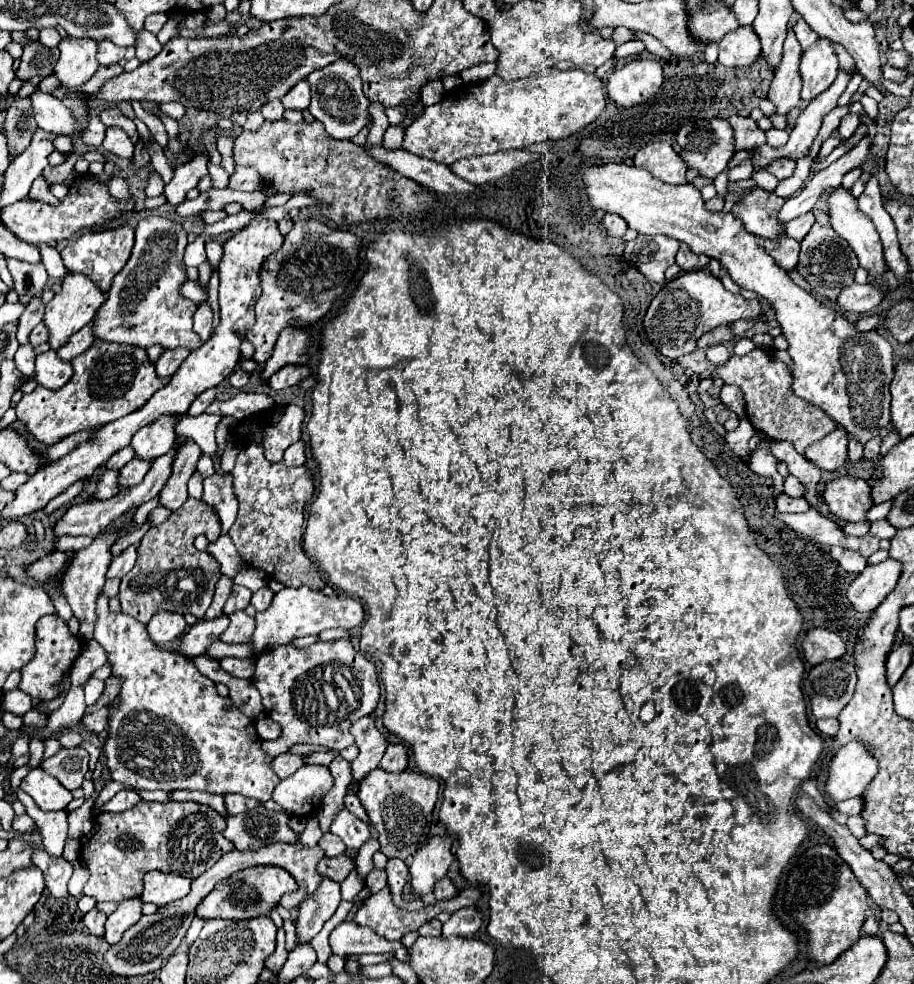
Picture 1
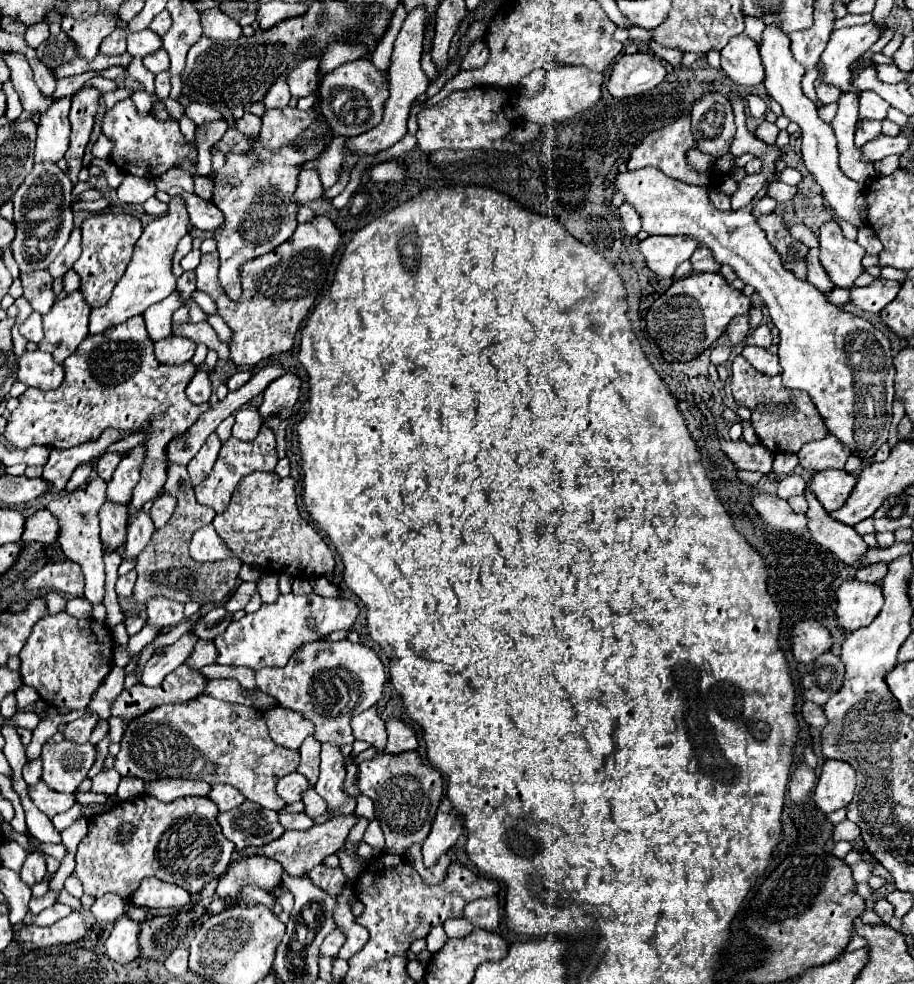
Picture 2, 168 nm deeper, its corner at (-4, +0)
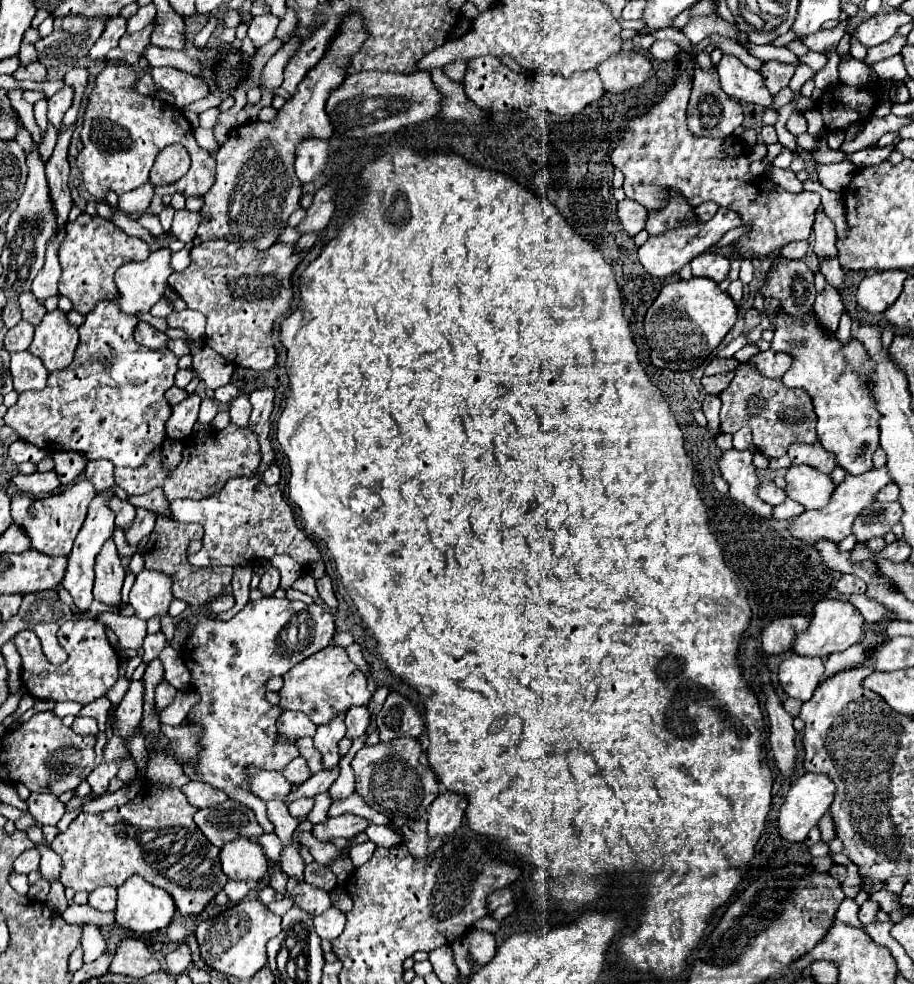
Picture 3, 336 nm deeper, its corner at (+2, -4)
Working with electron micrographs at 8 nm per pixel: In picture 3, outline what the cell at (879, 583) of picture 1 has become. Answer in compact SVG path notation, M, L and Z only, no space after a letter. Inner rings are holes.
M822 599L814 605L812 619L810 619L806 631L796 635L792 653L826 659L832 653L846 651L850 645L854 645L862 639L862 623L864 623L862 615L858 615L858 611L850 603L840 603L834 599Z

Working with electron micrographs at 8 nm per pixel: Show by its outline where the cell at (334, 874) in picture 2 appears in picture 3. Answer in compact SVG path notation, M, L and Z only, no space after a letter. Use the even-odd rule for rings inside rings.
M298 883L290 891L290 897L292 897L292 903L296 907L300 907L306 913L310 913L312 917L320 915L322 911L326 911L332 905L332 901L330 901L330 897L328 897L326 891L310 887L308 883Z

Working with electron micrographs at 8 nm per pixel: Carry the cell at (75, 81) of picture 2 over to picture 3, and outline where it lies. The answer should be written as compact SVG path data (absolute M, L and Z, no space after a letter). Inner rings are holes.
M28 63L28 65L20 65L14 75L14 79L32 79L32 81L44 81L46 79L46 67L42 63Z

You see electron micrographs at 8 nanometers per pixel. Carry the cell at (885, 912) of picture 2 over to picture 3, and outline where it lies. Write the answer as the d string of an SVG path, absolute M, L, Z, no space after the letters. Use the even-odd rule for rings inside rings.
M868 899L862 907L860 907L860 911L858 911L858 919L866 925L866 923L874 923L876 921L876 913L878 913L878 903L874 903L872 899Z

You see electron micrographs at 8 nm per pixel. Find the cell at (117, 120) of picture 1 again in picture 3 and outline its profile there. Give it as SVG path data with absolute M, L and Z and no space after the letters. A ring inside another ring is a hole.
M124 63L106 65L106 69L96 77L96 85L88 97L80 131L84 149L76 157L76 165L82 173L84 187L88 189L94 201L106 201L108 191L114 191L116 195L134 191L148 181L148 173L154 165L156 155L172 143L182 143L190 153L192 167L176 183L156 187L156 195L164 197L182 193L186 199L192 195L202 197L214 183L214 157L198 147L192 135L192 125L188 123L182 111L158 97L136 93L134 87L138 75L134 69L128 67L130 65Z

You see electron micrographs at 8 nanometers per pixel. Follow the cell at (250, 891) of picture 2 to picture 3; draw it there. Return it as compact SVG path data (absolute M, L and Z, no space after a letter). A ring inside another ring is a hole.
M232 879L232 881L226 883L224 891L228 893L230 901L240 901L240 899L244 899L250 893L250 883L248 881L234 881Z

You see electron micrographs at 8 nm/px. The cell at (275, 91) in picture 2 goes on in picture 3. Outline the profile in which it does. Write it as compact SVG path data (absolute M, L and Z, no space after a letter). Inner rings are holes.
M290 41L286 43L270 61L268 65L264 67L262 71L262 79L260 79L260 85L264 85L266 89L276 89L282 85L282 71L284 71L284 65L288 63L290 55L294 53L294 49L298 47L298 41Z

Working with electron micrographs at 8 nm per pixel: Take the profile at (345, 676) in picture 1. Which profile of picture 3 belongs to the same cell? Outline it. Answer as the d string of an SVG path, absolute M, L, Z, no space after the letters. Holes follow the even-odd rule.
M328 645L326 649L294 665L284 675L284 687L280 689L280 707L302 711L316 725L322 725L322 723L328 723L338 711L346 711L356 705L368 705L370 697L372 693L368 691L364 673L348 659L342 647Z

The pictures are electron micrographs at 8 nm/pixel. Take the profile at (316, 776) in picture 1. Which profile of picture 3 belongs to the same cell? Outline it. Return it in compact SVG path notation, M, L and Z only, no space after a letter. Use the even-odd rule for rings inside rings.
M258 771L250 783L248 789L262 801L272 801L272 799L284 799L290 793L290 783L286 777L280 775L280 771Z

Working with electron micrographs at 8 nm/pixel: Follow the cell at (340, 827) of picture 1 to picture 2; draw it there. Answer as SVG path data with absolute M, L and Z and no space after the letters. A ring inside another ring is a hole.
M324 743L322 745L322 763L320 763L320 777L314 791L328 803L330 819L340 815L352 815L356 811L356 799L344 791L346 769L342 765L342 753L336 745Z

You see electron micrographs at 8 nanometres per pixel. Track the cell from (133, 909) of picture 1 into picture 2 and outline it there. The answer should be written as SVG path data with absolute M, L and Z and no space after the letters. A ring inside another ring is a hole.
M126 913L114 923L114 929L106 941L106 953L118 961L128 963L138 959L138 921L130 919Z

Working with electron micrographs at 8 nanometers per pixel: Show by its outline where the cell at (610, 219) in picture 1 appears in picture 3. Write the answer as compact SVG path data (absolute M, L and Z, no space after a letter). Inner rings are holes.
M624 199L624 201L618 203L618 217L620 217L620 223L622 223L624 231L634 237L636 233L640 233L644 229L648 213L638 201Z

